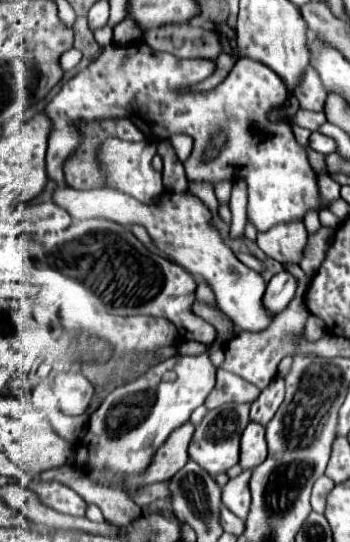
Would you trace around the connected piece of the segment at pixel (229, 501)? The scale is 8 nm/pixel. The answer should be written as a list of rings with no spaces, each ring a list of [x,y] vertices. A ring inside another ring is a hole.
[[[251,469],[243,471],[235,479],[229,479],[229,483],[223,487],[223,505],[231,513],[235,513],[239,519],[245,519],[249,513],[249,507],[251,507],[249,479],[251,479]]]

